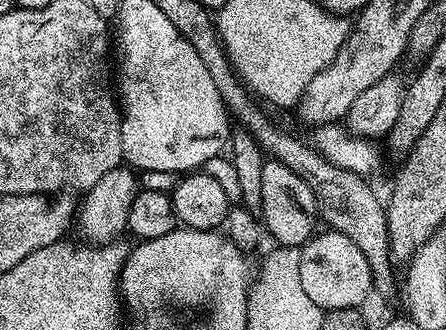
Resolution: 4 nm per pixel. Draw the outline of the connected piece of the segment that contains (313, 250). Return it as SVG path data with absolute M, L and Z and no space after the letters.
M334 231L316 232L301 248L301 287L321 310L358 309L373 293L371 268L353 239Z

